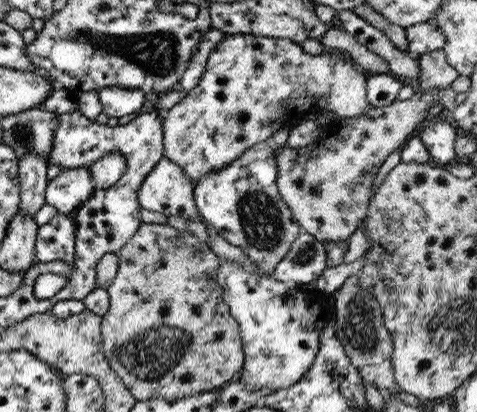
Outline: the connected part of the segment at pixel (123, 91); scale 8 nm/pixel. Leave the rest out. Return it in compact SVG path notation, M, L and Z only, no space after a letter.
M106 86L95 92L98 94L103 114L106 114L108 118L118 119L126 114L138 113L145 102L144 94L135 88Z

